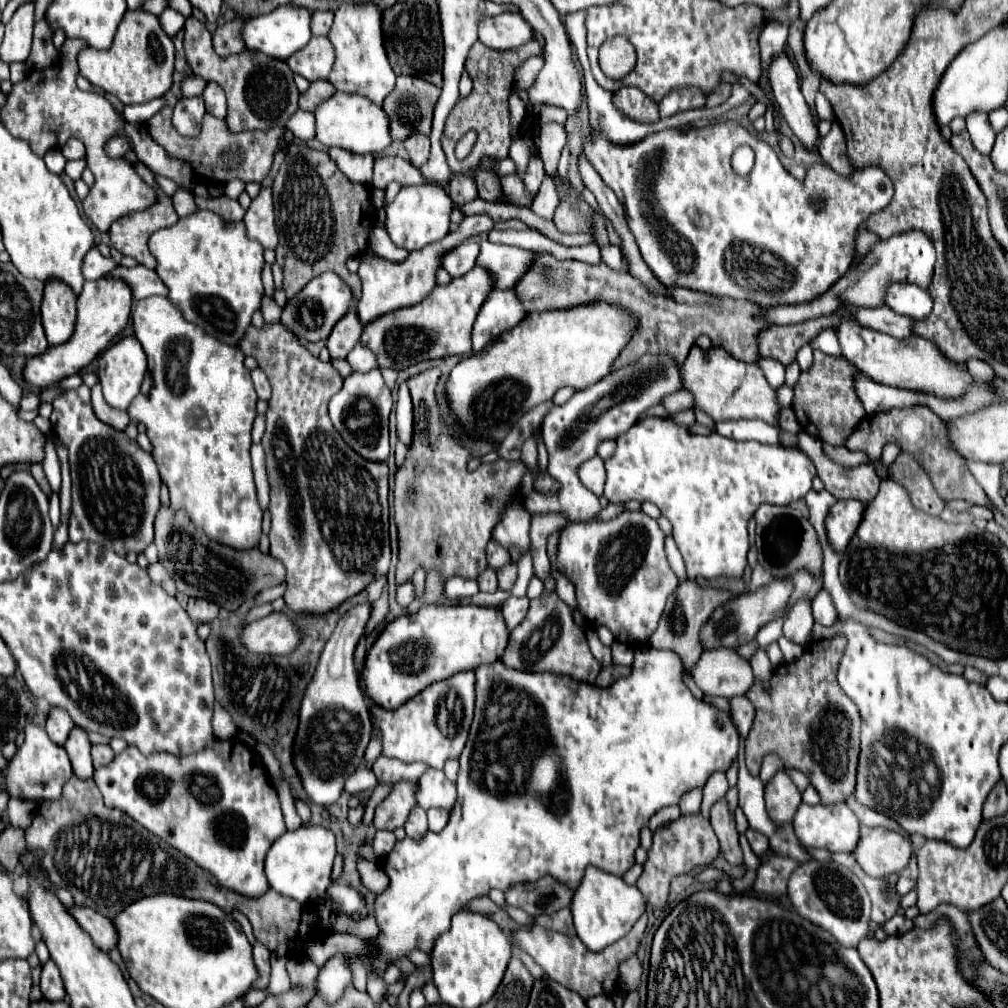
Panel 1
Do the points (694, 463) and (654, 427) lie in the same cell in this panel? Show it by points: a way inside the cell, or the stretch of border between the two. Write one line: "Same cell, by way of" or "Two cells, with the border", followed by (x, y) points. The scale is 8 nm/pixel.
Same cell, by way of (675, 448)

